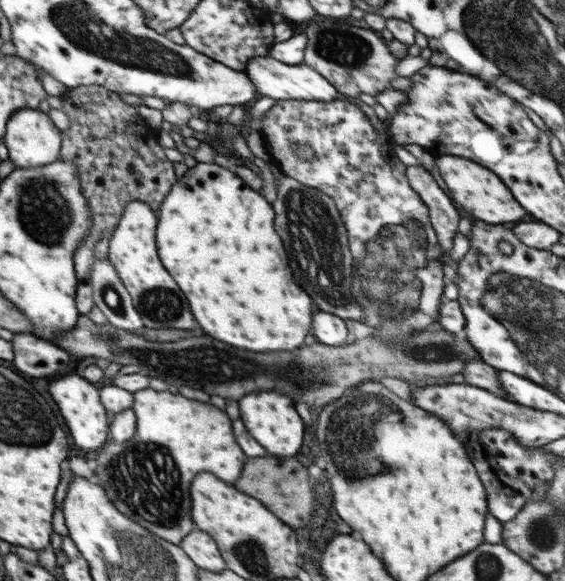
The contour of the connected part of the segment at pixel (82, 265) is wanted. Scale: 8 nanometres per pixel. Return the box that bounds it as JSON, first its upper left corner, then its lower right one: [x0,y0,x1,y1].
[59,86,177,314]

